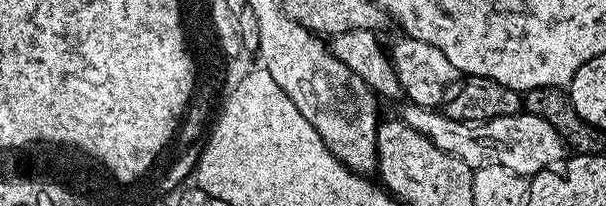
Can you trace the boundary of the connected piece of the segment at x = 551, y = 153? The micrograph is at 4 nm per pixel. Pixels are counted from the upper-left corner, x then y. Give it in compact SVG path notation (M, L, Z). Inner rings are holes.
M404 103L401 119L432 140L438 149L461 158L471 169L500 164L525 177L533 177L546 168L556 167L564 159L567 145L553 126L539 115L518 112L513 115L495 116L491 120L469 123L451 119L441 110Z

